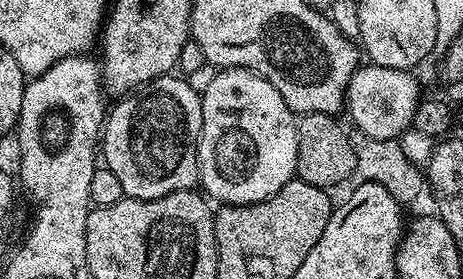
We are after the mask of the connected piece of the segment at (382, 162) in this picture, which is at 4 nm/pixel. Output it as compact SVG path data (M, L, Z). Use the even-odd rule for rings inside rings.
M356 130L352 131L350 135L355 164L352 179L357 184L381 183L412 217L437 218L439 216L436 197L433 196L432 188L426 180L426 175L418 165L406 158L398 139L374 140L371 136L365 136L364 133Z

